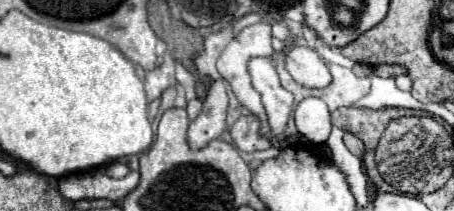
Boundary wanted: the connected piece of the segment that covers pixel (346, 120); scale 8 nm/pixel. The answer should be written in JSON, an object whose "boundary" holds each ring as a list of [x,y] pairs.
{"boundary":[[[339,108],[331,114],[331,122],[355,136],[359,136],[365,144],[365,170],[371,182],[379,188],[379,192],[385,190],[385,180],[379,176],[375,166],[375,146],[381,136],[381,132],[389,124],[389,108],[383,110],[367,110],[367,108]]]}

